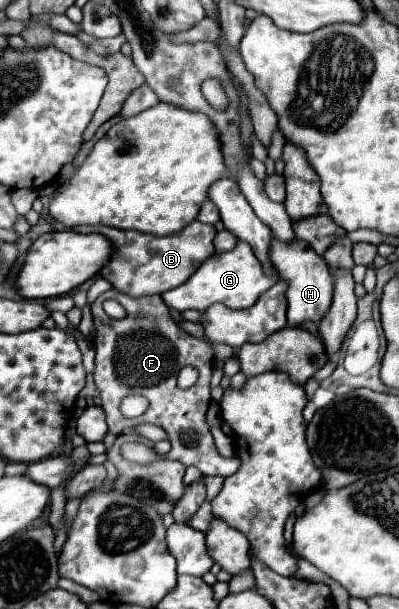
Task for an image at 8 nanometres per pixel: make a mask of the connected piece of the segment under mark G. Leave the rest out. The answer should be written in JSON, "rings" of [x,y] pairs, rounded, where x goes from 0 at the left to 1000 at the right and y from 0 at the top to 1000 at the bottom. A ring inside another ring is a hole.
{"rings":[[[594,397],[594,404],[574,414],[539,414],[529,424],[519,424],[489,450],[454,470],[424,476],[409,483],[409,496],[419,506],[434,506],[444,512],[464,509],[499,509],[514,512],[529,499],[559,499],[569,506],[624,506],[639,499],[644,486],[664,479],[684,463],[694,460],[694,447],[684,456],[659,450],[659,440],[649,427],[639,424],[634,411],[614,397]]]}

